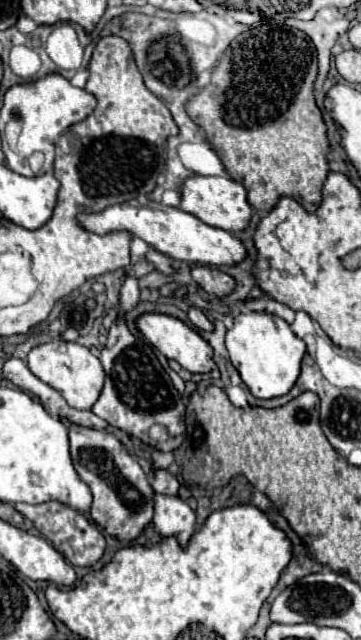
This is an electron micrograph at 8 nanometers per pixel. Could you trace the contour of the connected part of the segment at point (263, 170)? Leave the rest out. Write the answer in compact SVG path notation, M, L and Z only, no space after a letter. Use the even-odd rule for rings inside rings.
M263 22L259 28L243 32L231 42L231 48L213 70L211 84L187 104L187 114L205 130L207 140L223 160L229 176L245 186L249 204L255 210L269 212L283 196L297 200L309 212L315 212L321 204L321 190L329 174L329 138L313 96L317 72L317 50L305 32L285 24L277 26L275 22Z

